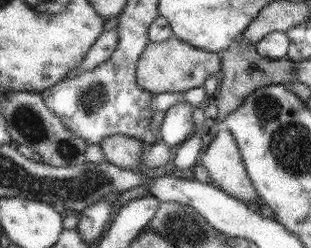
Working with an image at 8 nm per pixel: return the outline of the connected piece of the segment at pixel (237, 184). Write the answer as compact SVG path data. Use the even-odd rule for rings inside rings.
M222 126L199 156L198 164L204 166L208 178L212 179L216 188L222 192L250 208L258 200L243 167L235 137Z

